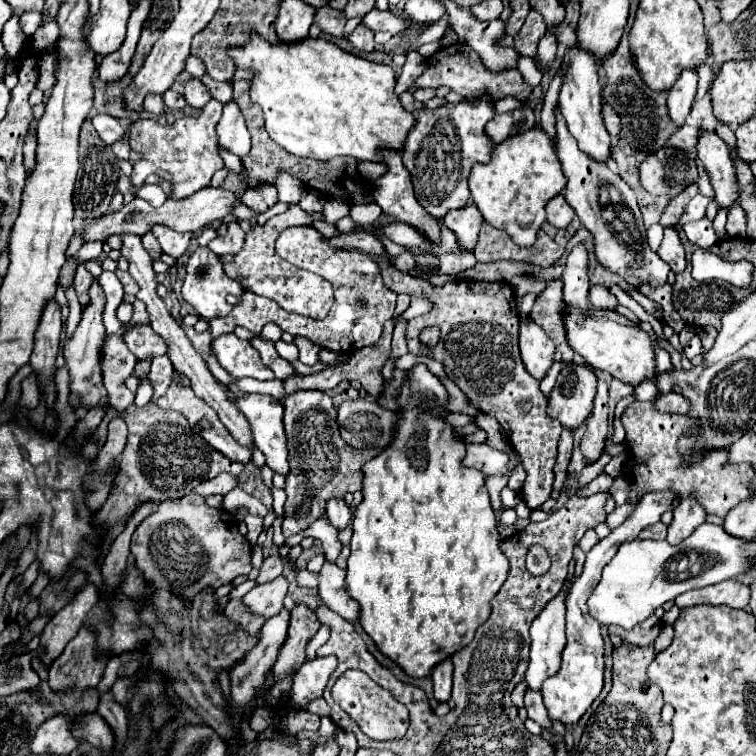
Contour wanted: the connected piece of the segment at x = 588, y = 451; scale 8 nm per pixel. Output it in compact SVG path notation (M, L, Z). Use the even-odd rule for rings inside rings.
M597 372L597 376L599 376L599 384L597 384L595 406L593 406L593 412L587 422L587 430L585 430L585 434L581 438L581 446L579 446L587 464L593 464L601 456L601 452L605 448L605 440L607 440L607 426L609 426L605 372Z

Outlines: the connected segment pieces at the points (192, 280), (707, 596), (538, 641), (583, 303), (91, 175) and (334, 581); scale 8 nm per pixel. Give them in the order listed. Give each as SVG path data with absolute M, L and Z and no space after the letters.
M199 246L191 254L191 258L187 262L187 276L185 276L185 282L183 282L183 288L181 288L181 296L183 296L185 302L189 302L195 308L195 312L201 318L209 320L213 316L225 316L225 314L229 314L231 306L225 302L225 296L227 294L239 296L241 292L243 292L243 286L239 282L231 280L223 272L223 262L221 262L221 258L215 252L211 252L207 246L203 246L203 248Z
M725 580L725 582L719 582L719 584L707 586L707 588L685 592L675 600L675 604L679 608L697 606L697 604L711 604L711 606L727 604L731 608L747 608L749 586L745 586L737 580Z
M567 584L559 596L547 602L539 616L531 624L531 660L525 672L525 680L531 690L539 690L543 680L553 676L561 664L561 652L565 648L565 596Z
M577 244L567 256L563 272L563 300L585 312L589 308L589 286L589 254L585 244Z
M87 120L81 126L81 138L79 138L79 176L73 192L73 204L75 204L75 216L85 218L99 218L109 210L111 196L117 190L117 156L113 154L111 146L107 146L93 124Z
M325 562L325 566L319 572L319 594L323 602L341 618L349 622L359 622L359 606L347 594L345 576L345 570L331 562Z

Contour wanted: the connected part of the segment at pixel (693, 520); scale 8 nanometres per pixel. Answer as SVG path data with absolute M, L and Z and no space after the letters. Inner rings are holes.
M693 496L683 498L681 504L673 510L673 522L669 524L667 542L681 544L703 522L705 522L705 514L703 514L701 504Z

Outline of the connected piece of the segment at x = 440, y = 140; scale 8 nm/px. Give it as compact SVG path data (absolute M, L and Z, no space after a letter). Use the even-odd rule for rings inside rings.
M471 96L457 104L447 102L445 106L439 106L435 110L429 108L415 110L413 116L415 126L411 128L411 134L407 134L407 142L403 148L403 164L411 172L415 196L431 216L435 218L443 216L445 226L457 234L459 246L463 250L473 252L483 216L479 216L475 204L465 206L471 196L467 178L471 164L475 162L485 164L489 160L491 148L495 146L491 144L491 138L485 134L485 124L495 116L495 100L491 100L491 96Z

